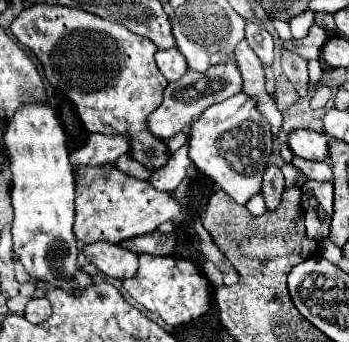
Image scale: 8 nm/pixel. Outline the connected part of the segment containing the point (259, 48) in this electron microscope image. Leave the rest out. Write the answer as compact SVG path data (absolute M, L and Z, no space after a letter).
M247 24L245 38L247 38L249 46L253 48L253 52L261 58L261 62L265 66L271 66L273 64L273 58L275 58L275 52L273 52L275 50L273 36L265 28L261 28L257 24Z

